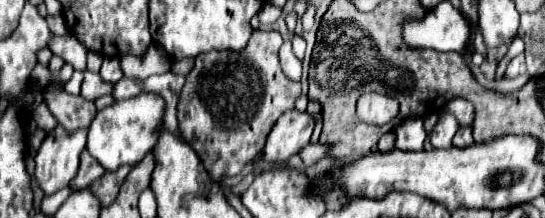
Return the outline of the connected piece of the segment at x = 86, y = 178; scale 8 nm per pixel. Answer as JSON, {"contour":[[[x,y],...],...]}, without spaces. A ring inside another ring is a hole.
{"contour":[[[83,152],[81,154],[81,164],[79,164],[79,172],[77,176],[69,182],[71,190],[81,190],[81,188],[89,188],[91,182],[99,180],[99,176],[103,176],[105,170],[99,166],[99,162],[95,162],[95,158],[91,158],[91,154]]]}

